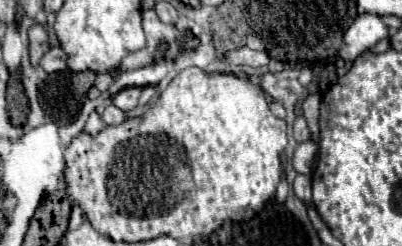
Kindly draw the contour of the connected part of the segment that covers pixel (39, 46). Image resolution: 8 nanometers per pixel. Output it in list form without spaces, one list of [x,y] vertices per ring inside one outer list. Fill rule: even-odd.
[[[35,24],[31,30],[29,30],[29,54],[31,54],[31,64],[35,68],[39,68],[39,60],[41,56],[49,50],[49,36],[45,32],[45,28],[41,24]]]

